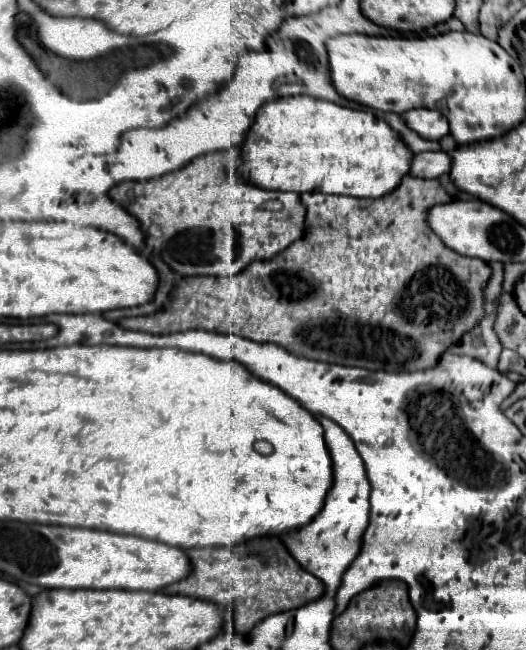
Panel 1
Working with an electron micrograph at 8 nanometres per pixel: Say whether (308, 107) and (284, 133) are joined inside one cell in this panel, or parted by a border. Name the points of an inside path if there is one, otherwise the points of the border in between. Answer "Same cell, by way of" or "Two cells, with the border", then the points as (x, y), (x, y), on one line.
Same cell, by way of (294, 118)

